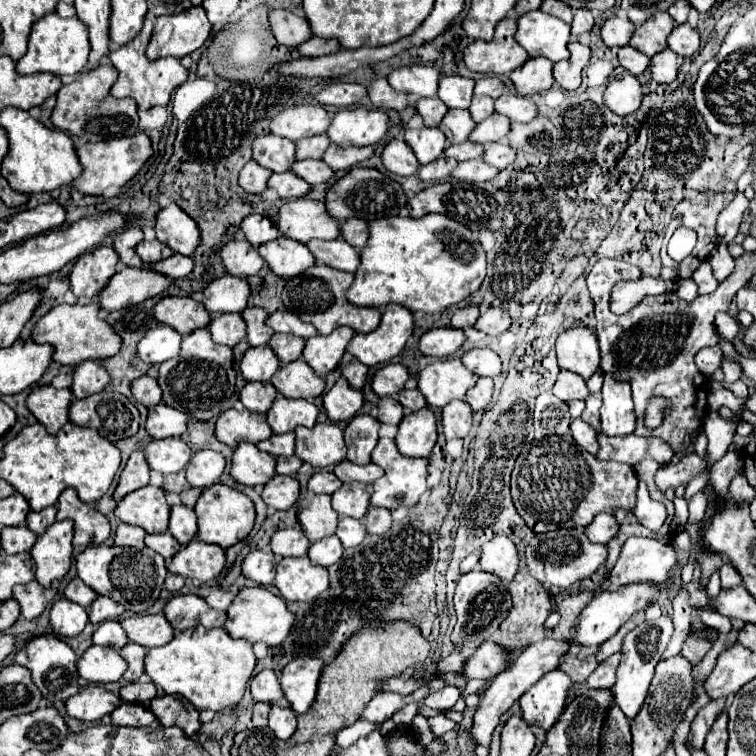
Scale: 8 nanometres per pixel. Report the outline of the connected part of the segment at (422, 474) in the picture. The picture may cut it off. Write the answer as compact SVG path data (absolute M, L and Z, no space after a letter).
M381 423L379 429L379 441L377 447L371 453L371 461L379 467L383 467L385 475L373 483L373 493L371 493L371 505L385 507L385 509L397 509L401 505L411 507L415 505L421 495L427 491L427 459L415 459L415 457L405 457L399 453L395 445L395 437L398 428L393 425Z

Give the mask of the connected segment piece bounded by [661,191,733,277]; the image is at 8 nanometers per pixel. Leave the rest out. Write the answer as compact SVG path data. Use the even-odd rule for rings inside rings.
M721 191L721 193L699 193L699 195L697 195L697 199L683 199L683 201L675 207L673 217L671 217L671 223L669 223L663 238L663 249L661 249L663 265L667 265L667 267L677 267L681 277L691 277L691 273L693 273L693 271L703 263L703 259L707 259L707 257L709 257L711 249L717 245L715 221L717 221L719 211L721 211L721 209L723 209L731 199L733 199L733 193L725 193L725 191ZM677 227L689 227L689 229L693 229L693 231L697 233L697 245L695 245L695 249L693 249L693 251L691 251L691 253L681 261L681 263L675 263L675 261L667 255L669 237L673 235Z

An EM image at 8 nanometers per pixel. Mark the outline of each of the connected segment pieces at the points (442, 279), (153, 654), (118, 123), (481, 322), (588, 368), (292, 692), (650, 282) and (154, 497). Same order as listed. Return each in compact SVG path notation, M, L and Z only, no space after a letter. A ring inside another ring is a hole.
M427 213L427 215L419 217L419 219L415 219L415 217L379 217L379 219L369 221L369 239L367 239L365 247L359 251L359 257L361 257L361 263L359 263L359 267L357 267L357 271L355 271L355 281L351 283L351 287L349 287L349 291L347 291L349 303L359 305L359 307L385 307L385 305L389 305L389 303L399 303L399 305L403 305L405 309L413 311L413 313L415 313L415 311L441 313L441 311L445 311L447 307L451 307L451 305L455 305L455 303L467 299L471 293L475 293L475 291L481 287L483 279L485 279L485 253L483 253L479 241L475 239L475 235L473 235L465 225L461 225L461 223L457 223L455 219L451 219L451 217L447 217L447 215L441 215L441 213Z
M193 627L181 631L171 643L155 647L145 657L145 671L151 681L169 695L181 695L189 699L195 709L221 711L233 707L245 693L245 685L253 675L255 655L253 647L245 639L231 639L225 629Z
M113 65L97 67L89 73L83 73L77 81L63 85L57 91L57 105L51 113L51 123L71 133L73 137L85 137L87 141L109 141L109 139L121 139L131 137L137 133L137 103L135 99L115 99L109 95L111 85L117 81L117 69Z
M489 307L485 313L479 315L475 329L487 333L487 335L501 335L503 331L507 331L511 325L511 317L507 311L503 311L501 307Z
M587 327L567 329L557 339L557 359L559 367L573 371L581 375L583 379L589 379L595 371L599 371L601 351L597 343L597 335Z
M301 657L285 665L281 673L281 689L295 713L305 713L311 707L323 665L321 659L313 657Z
M641 275L637 281L621 281L615 283L609 297L609 309L615 315L623 315L625 311L637 307L645 297L661 295L673 289L673 281L663 281L661 277Z
M145 485L129 495L125 495L115 507L119 521L129 525L139 525L147 533L161 533L167 529L169 503L161 487Z

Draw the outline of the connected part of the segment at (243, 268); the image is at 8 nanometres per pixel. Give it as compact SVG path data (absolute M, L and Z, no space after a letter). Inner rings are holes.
M233 239L225 243L225 247L221 247L221 261L227 273L237 277L257 275L257 271L263 267L263 259L247 243L247 239Z

